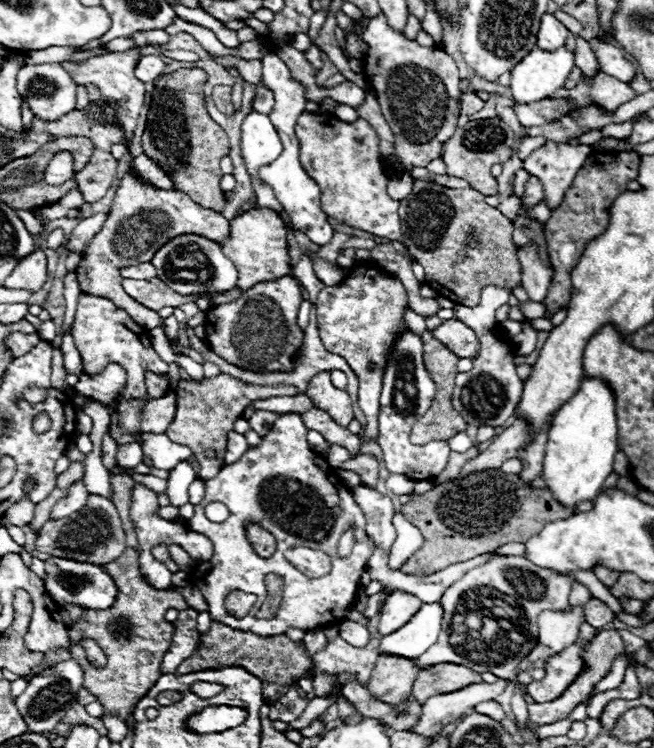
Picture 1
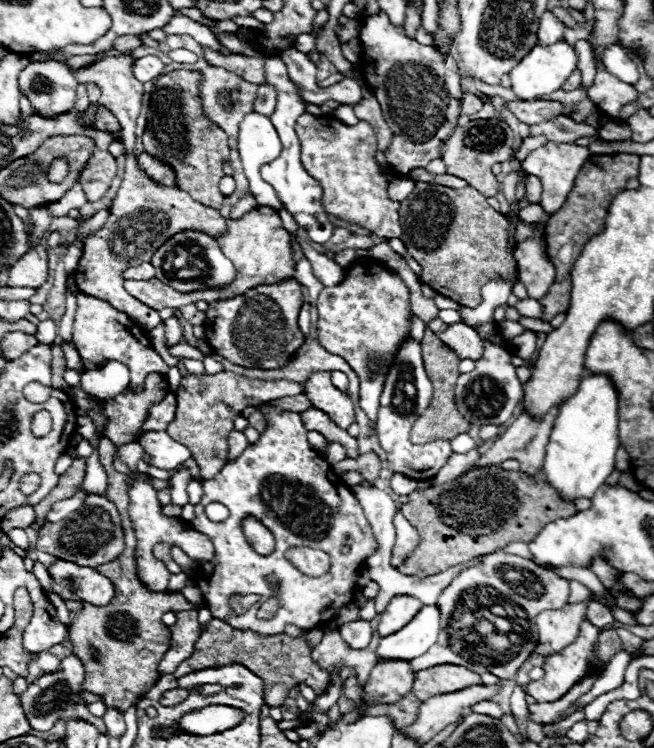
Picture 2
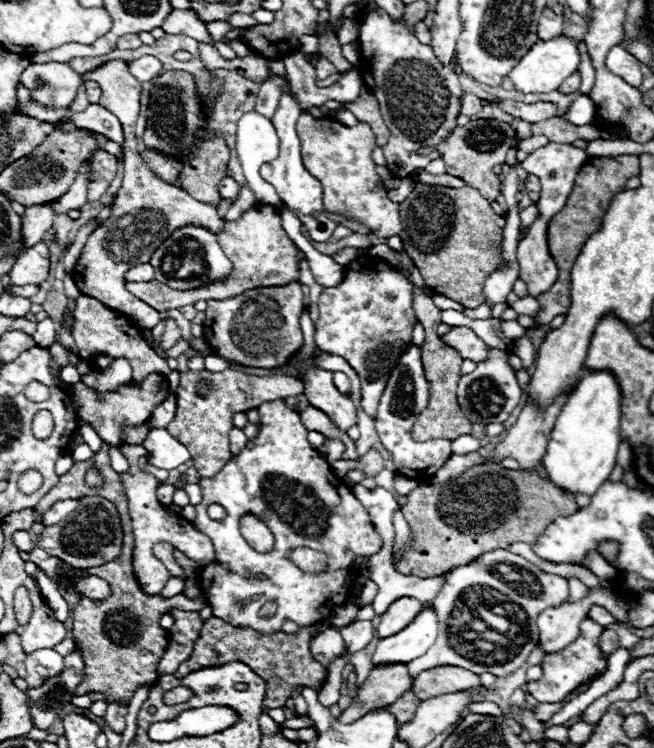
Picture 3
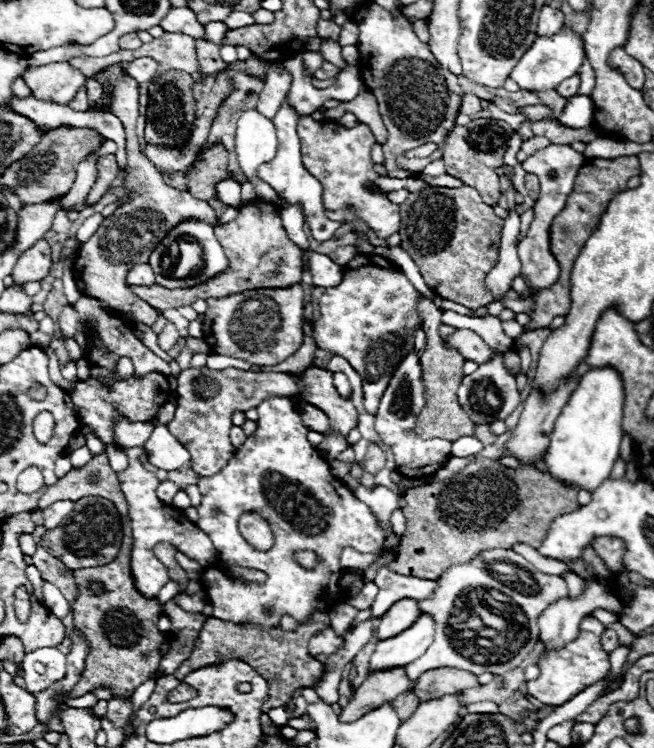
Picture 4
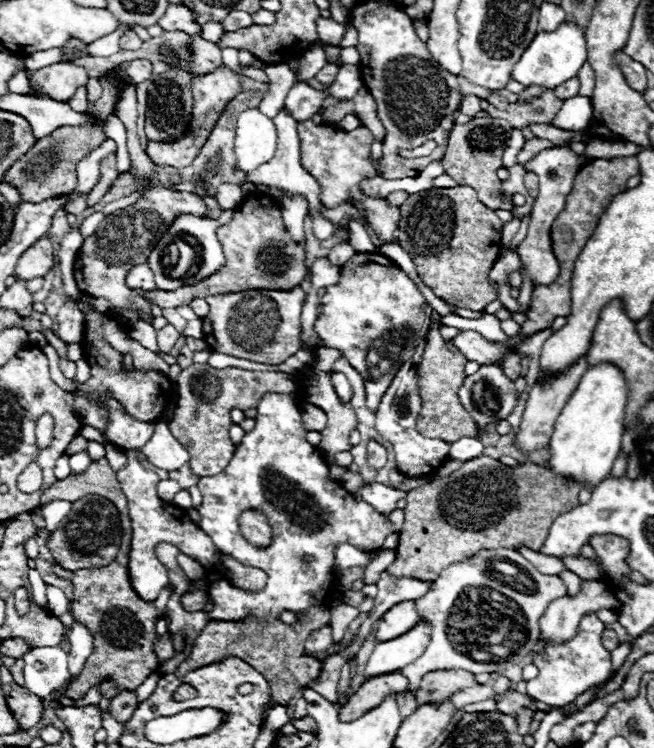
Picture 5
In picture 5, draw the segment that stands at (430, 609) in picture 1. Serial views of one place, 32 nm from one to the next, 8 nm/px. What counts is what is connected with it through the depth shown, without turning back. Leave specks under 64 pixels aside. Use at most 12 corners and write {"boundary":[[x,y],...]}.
{"boundary":[[430,628],[376,644],[364,682],[402,670],[422,654]]}

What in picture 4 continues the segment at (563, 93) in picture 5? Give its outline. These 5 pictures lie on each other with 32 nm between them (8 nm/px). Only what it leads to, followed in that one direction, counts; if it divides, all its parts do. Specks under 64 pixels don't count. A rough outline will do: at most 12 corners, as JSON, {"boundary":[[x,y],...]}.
{"boundary":[[574,74],[570,80],[556,88],[560,96],[572,98],[578,94],[580,76]]}

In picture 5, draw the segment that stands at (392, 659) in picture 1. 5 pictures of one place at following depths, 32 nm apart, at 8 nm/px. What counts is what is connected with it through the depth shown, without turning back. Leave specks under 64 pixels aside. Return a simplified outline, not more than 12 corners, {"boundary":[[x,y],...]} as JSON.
{"boundary":[[402,672],[362,684],[340,708],[340,722],[354,722],[390,692],[404,692]]}

